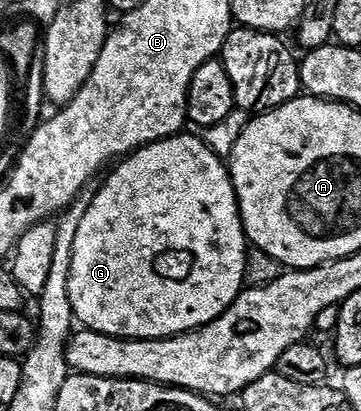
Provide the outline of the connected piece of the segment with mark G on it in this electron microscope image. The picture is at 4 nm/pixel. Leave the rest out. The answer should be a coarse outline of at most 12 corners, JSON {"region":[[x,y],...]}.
{"region":[[203,137],[137,146],[70,256],[81,327],[169,338],[245,285]]}

